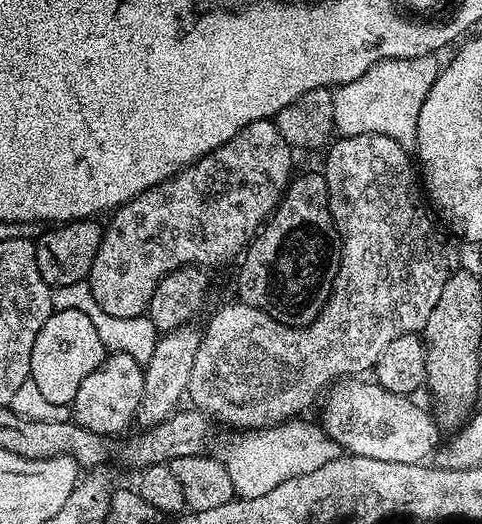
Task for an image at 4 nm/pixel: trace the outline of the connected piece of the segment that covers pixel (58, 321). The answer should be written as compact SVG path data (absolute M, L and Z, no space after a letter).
M60 310L51 312L48 322L40 326L40 334L36 334L36 342L32 342L32 362L30 363L29 383L50 404L73 405L76 390L88 374L92 374L101 366L108 355L100 334L96 334L96 326L92 326L92 318L84 314L84 310Z

